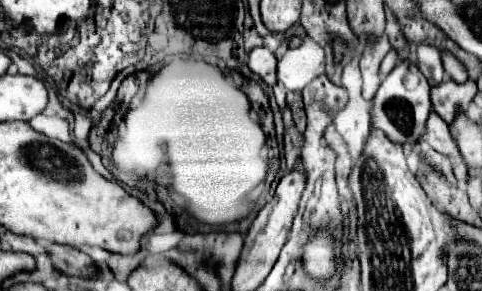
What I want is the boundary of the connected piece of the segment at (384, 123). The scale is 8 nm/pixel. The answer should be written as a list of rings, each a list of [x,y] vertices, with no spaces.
[[[405,59],[389,73],[389,77],[381,83],[379,91],[375,93],[371,123],[395,143],[407,143],[407,141],[415,143],[421,139],[421,133],[425,131],[425,121],[429,111],[431,111],[429,83],[423,77],[423,73],[417,69],[417,65]]]

